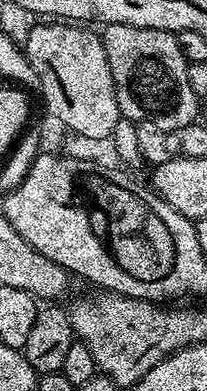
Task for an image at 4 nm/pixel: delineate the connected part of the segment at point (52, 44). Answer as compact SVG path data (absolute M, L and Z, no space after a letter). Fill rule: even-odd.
M35 23L27 33L25 56L39 80L38 92L43 92L46 112L64 124L67 131L77 136L105 139L117 124L121 114L117 103L117 91L113 87L113 71L109 71L109 59L105 59L103 38L98 32L90 33L90 28L79 23Z

